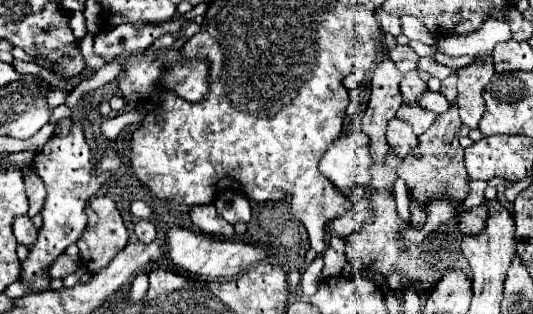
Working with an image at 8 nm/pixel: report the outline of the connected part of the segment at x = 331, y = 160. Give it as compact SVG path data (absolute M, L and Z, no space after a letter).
M363 131L339 137L321 157L319 171L341 191L369 183L369 139Z

